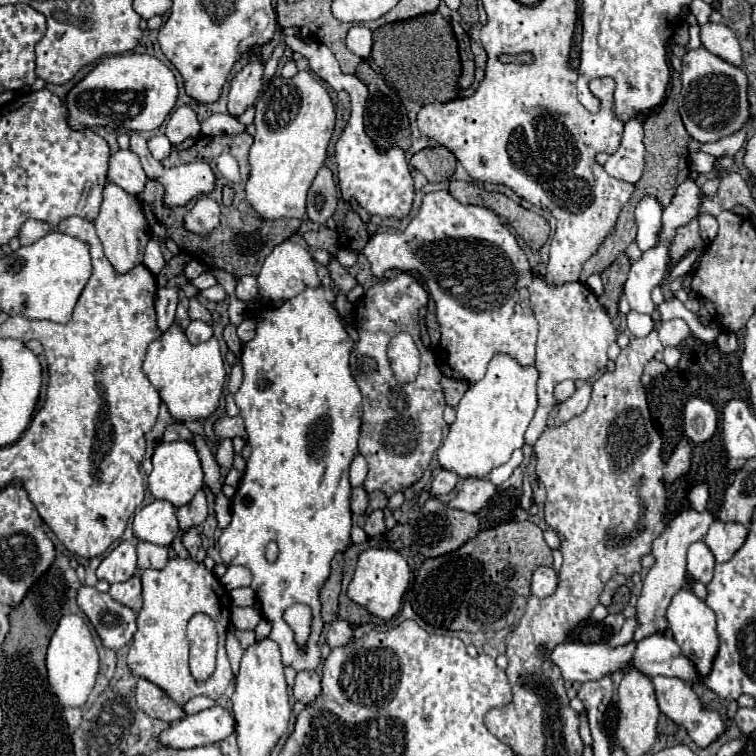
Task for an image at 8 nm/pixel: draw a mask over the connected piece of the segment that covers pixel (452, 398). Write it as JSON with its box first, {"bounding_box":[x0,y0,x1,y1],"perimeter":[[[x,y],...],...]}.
{"bounding_box":[440,376,468,406],"perimeter":[[[442,376],[440,386],[442,386],[442,392],[444,392],[444,398],[446,398],[448,406],[456,406],[460,402],[460,398],[464,396],[464,392],[468,390],[468,382],[448,378],[448,376]]]}

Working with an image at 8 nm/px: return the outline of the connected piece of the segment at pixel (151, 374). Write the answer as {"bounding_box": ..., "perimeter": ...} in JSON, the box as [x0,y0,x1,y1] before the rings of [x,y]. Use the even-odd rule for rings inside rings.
{"bounding_box":[144,324,226,420],"perimeter":[[[172,324],[158,340],[150,342],[144,372],[158,390],[162,402],[168,406],[170,414],[178,420],[200,420],[210,416],[218,406],[226,378],[216,338],[194,346],[188,342],[184,328],[178,324]]]}

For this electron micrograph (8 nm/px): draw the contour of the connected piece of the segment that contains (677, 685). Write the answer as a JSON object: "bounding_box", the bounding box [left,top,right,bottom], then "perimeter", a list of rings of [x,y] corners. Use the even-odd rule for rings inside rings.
{"bounding_box":[654,676,726,748],"perimeter":[[[654,676],[654,686],[656,686],[656,698],[660,704],[660,710],[678,726],[684,726],[688,736],[700,746],[706,748],[710,746],[720,734],[726,732],[726,722],[722,720],[718,710],[706,708],[706,704],[696,696],[696,692],[682,680],[678,678],[666,678],[666,676]]]}

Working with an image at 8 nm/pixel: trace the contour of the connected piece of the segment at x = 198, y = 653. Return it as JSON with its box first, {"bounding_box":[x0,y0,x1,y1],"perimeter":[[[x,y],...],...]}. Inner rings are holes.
{"bounding_box":[188,614,218,682],"perimeter":[[[196,614],[188,624],[190,640],[190,672],[202,682],[214,672],[218,635],[214,622],[206,614]]]}

